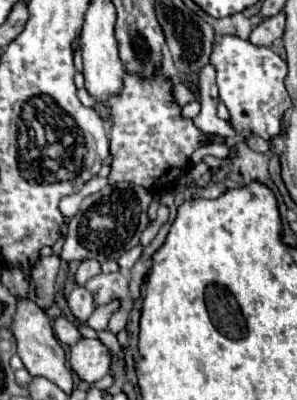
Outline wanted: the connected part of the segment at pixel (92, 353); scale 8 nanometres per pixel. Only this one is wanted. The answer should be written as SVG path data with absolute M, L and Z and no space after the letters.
M83 338L69 352L69 366L87 384L95 384L109 374L109 352L99 340Z

